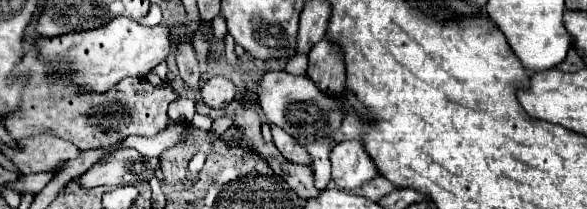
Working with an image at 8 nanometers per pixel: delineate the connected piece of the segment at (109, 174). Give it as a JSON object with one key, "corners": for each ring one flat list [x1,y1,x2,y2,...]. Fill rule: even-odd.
{"corners":[[122,148,106,156,102,162,96,162,74,180,86,190,96,186,126,186,140,180,148,182,156,174,158,166,158,158,144,158,134,148]]}

